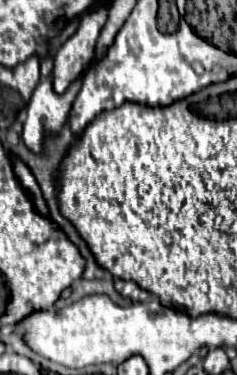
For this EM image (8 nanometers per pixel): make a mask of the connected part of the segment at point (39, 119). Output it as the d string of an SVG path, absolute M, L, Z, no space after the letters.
M44 79L44 81L40 81L40 83L36 85L36 89L34 89L34 93L32 93L32 97L30 97L30 103L28 103L26 121L24 121L24 133L22 133L24 143L26 143L32 151L38 153L38 151L42 149L40 145L42 145L42 137L44 137L46 131L50 131L50 133L58 133L58 131L60 131L60 127L62 127L62 125L66 123L66 119L68 119L68 113L70 113L70 109L72 109L72 103L74 103L78 91L80 91L80 85L78 85L78 89L66 89L62 95L58 95L58 93L54 91L50 79Z

